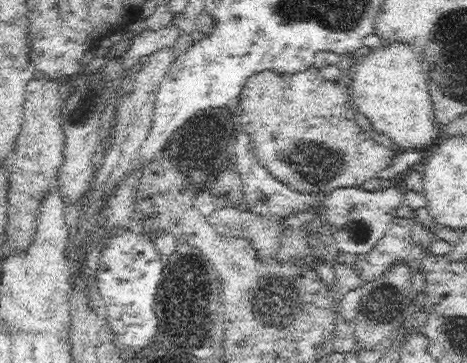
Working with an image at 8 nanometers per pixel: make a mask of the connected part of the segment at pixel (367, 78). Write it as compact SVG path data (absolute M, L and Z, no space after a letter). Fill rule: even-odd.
M396 43L388 48L380 47L374 50L361 58L358 64L352 65L349 83L352 100L356 102L358 110L366 114L372 128L392 138L392 142L398 144L402 150L414 149L426 153L428 148L440 139L440 125L437 123L434 101L430 95L428 75L420 64L416 46Z

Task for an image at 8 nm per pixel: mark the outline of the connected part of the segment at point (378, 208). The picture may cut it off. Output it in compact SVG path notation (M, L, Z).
M400 184L388 189L376 188L375 190L348 187L336 189L325 196L325 209L323 216L338 231L338 246L340 250L354 254L356 260L362 260L371 255L377 244L384 239L388 227L398 217L398 208L403 204L406 189Z

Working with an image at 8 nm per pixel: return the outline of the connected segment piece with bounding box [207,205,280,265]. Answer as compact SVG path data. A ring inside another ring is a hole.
M230 205L218 208L207 219L223 238L248 241L262 265L271 262L278 250L278 222L268 215Z

